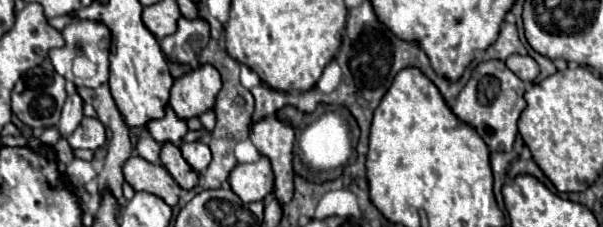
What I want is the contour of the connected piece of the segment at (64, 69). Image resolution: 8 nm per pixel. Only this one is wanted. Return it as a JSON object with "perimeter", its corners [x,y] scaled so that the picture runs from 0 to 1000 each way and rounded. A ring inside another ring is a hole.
{"perimeter":[[[151,84],[124,93],[124,101],[114,101],[114,110],[101,137],[101,154],[104,154],[108,198],[104,198],[104,207],[91,207],[91,216],[81,216],[81,260],[85,260],[88,295],[91,295],[91,313],[95,313],[98,330],[104,330],[111,357],[124,366],[128,383],[138,374],[138,383],[158,392],[158,383],[177,366],[181,357],[181,211],[184,198],[184,137],[177,128],[177,110],[164,110],[164,93],[151,93]],[[128,242],[141,242],[141,251],[148,251],[151,269],[158,269],[158,278],[164,286],[164,313],[161,313],[161,330],[158,330],[154,348],[131,348],[131,339],[124,339],[124,330],[118,322],[118,278],[121,278],[121,260],[124,260]]]}

